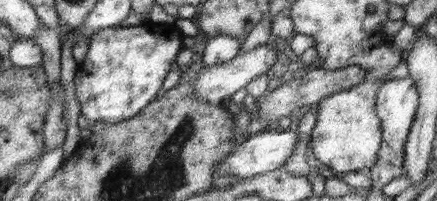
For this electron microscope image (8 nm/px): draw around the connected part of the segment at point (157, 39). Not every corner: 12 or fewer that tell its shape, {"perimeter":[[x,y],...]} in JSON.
{"perimeter":[[151,20],[96,31],[74,78],[92,123],[136,117],[184,32]]}

